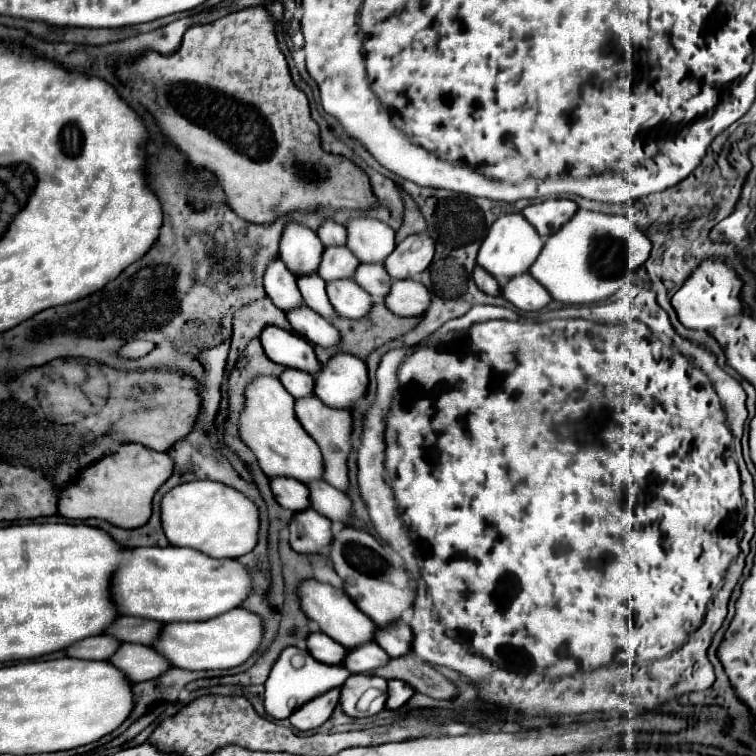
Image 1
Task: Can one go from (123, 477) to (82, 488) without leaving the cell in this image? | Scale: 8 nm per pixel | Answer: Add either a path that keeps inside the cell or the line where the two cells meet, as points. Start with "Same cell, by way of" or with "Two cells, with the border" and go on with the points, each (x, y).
Same cell, by way of (101, 483)

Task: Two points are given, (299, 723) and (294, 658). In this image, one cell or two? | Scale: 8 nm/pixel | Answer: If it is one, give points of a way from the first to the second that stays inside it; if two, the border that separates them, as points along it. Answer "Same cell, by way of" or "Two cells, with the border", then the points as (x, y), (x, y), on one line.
Two cells, with the border (289, 718), (301, 705), (306, 705), (315, 697), (331, 689), (341, 688)

